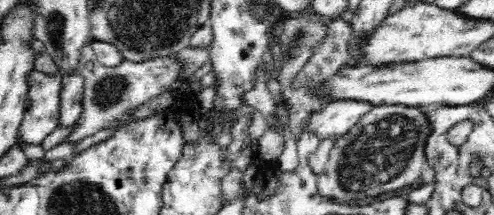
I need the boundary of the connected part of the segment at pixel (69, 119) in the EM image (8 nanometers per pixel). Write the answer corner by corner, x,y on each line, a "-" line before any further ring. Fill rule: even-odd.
78,74
65,75
62,78
62,126
72,126
83,114
85,99
85,79

